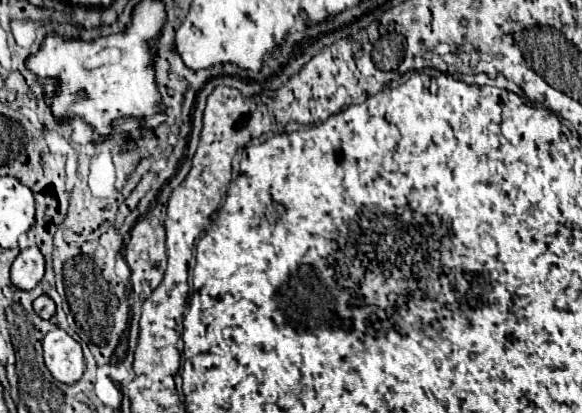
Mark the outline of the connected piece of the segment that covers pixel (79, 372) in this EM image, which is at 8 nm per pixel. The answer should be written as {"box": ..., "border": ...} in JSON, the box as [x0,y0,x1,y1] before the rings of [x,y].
{"box":[43,328,85,384],"border":[[[61,328],[51,330],[43,338],[45,366],[51,376],[63,384],[75,384],[85,372],[85,358],[81,346]]]}

